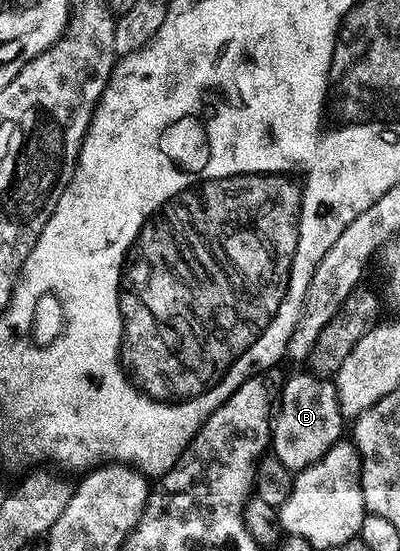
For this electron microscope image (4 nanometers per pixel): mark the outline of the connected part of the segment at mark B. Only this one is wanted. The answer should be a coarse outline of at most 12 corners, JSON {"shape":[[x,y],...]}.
{"shape":[[334,380],[284,383],[270,452],[290,471],[344,436]]}

